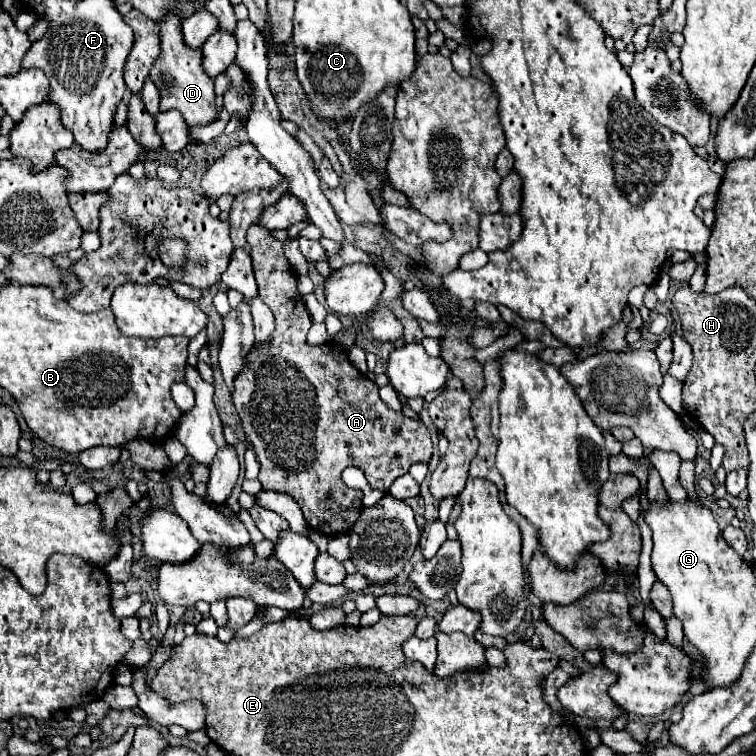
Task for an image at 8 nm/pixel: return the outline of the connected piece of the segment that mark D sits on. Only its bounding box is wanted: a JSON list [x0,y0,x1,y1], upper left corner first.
[151,18,215,126]

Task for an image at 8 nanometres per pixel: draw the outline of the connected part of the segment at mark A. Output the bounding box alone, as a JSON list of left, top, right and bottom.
[233,226,433,536]

